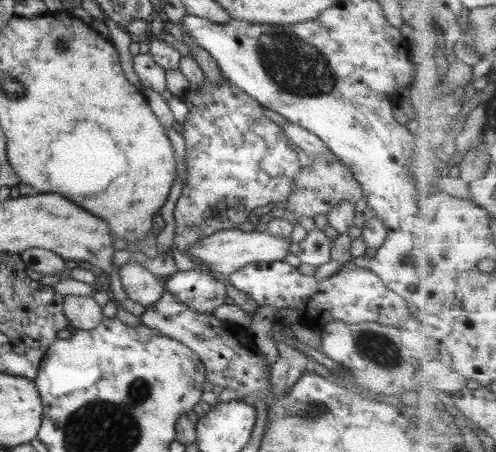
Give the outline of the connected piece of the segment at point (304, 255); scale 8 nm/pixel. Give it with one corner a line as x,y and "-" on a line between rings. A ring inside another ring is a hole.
314,228
306,232
304,239
298,243
288,245
288,252
296,255
302,265
313,265
318,267
322,263
329,261
330,241
324,232

